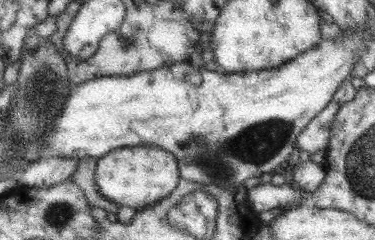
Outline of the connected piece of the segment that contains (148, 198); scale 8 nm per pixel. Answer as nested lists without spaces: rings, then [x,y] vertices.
[[[140,145],[113,149],[96,160],[95,184],[106,199],[136,210],[158,203],[173,191],[179,180],[176,158],[161,147]]]

